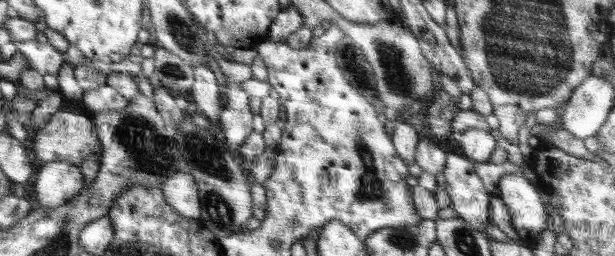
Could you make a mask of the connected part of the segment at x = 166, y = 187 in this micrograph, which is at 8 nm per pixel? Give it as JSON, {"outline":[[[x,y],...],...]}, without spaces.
{"outline":[[[179,170],[174,175],[169,175],[161,187],[166,203],[173,211],[184,218],[200,220],[198,187],[189,171]]]}

